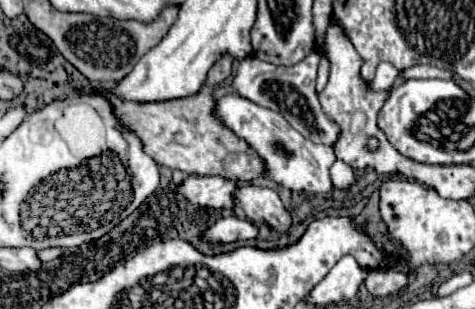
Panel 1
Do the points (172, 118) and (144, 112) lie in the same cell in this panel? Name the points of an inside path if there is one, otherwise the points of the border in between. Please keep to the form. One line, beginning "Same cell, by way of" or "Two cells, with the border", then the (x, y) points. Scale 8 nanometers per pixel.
Same cell, by way of (146, 110)

